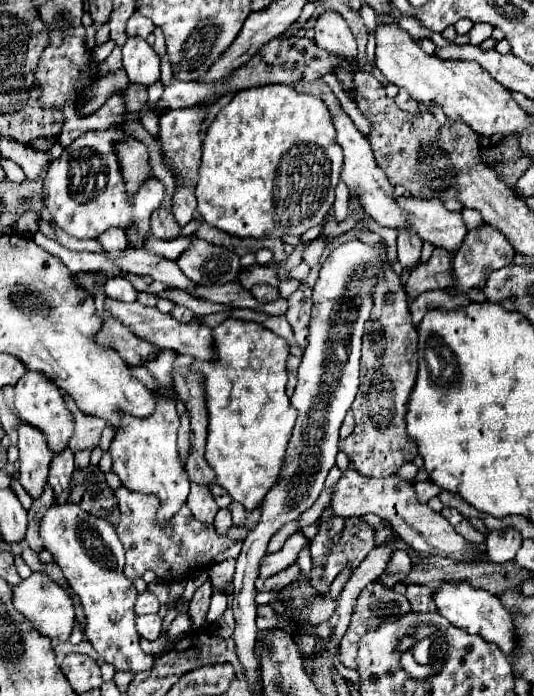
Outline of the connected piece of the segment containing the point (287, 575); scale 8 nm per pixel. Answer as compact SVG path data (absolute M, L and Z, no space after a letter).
M293 563L289 569L285 569L285 571L281 571L281 573L277 573L277 575L273 575L273 577L269 577L269 579L265 579L265 581L261 581L261 579L257 579L257 590L258 591L281 591L285 585L289 585L297 575L299 575L299 565L297 563Z

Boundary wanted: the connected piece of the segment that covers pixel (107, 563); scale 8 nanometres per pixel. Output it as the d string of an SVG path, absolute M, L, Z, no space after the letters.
M75 503L53 505L47 509L45 519L41 521L41 539L45 547L53 553L55 563L61 567L65 579L71 583L71 589L81 597L81 605L87 615L85 635L105 663L111 663L117 671L131 673L149 673L153 669L155 657L145 655L139 647L139 633L135 631L135 599L137 589L123 575L125 551L113 529L105 519L91 517L81 511Z

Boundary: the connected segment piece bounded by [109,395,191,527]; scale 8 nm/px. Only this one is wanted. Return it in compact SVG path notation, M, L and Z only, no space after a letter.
M157 395L157 409L147 419L137 419L131 415L123 417L123 425L115 429L115 439L111 443L113 471L119 475L121 483L133 491L155 495L161 503L157 511L157 525L169 523L189 495L189 475L179 457L177 449L177 431L179 431L179 415L175 409L175 399Z

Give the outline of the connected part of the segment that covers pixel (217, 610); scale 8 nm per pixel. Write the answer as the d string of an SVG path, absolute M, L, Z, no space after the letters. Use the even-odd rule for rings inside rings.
M213 591L209 610L207 612L207 621L215 622L226 611L228 606L227 597L222 591Z

